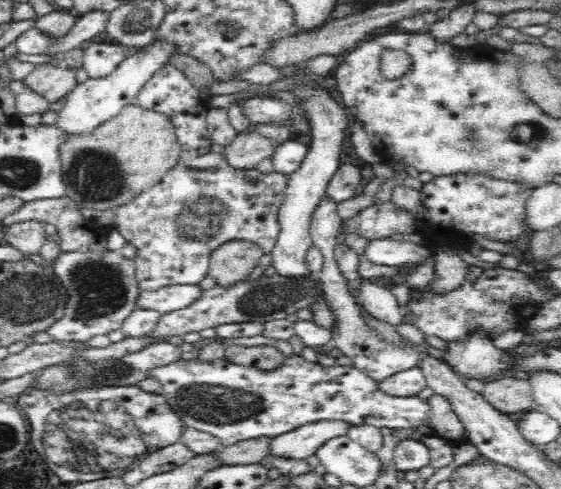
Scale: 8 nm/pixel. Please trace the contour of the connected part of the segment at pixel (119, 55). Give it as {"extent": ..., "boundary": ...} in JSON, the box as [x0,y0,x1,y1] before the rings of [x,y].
{"extent":[82,41,125,79],"boundary":[[[93,41],[83,50],[82,68],[91,79],[107,77],[125,59],[125,53],[116,42]]]}

